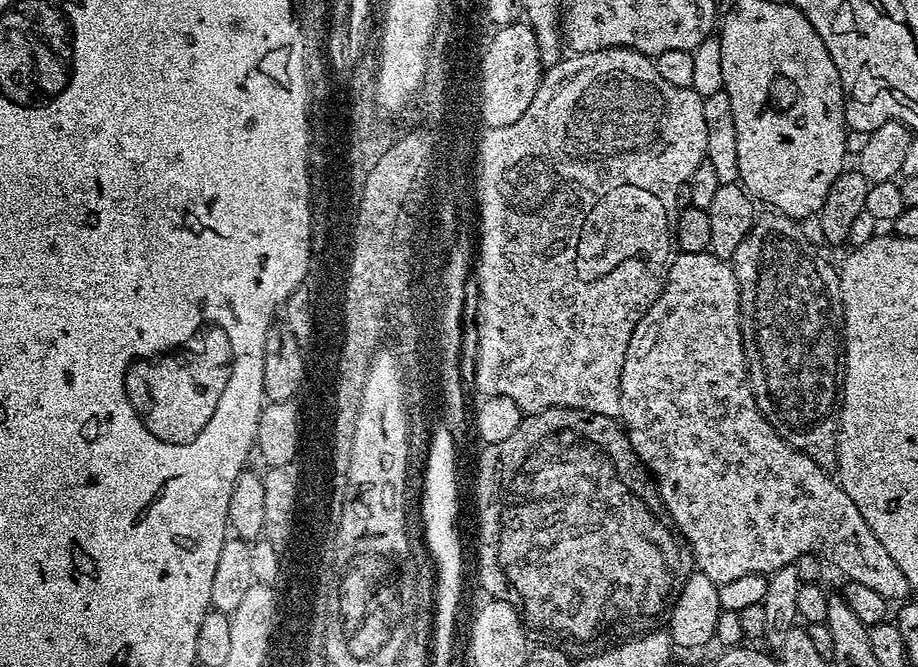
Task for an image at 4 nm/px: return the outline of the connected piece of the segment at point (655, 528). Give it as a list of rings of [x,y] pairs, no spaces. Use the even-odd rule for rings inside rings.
[[[547,408],[541,412],[525,415],[521,419],[518,430],[514,430],[514,434],[510,434],[510,438],[506,438],[502,442],[484,444],[481,449],[480,461],[476,464],[476,568],[480,571],[480,584],[488,591],[487,595],[491,599],[505,600],[515,604],[517,610],[522,613],[522,619],[529,629],[537,628],[538,631],[549,632],[552,636],[569,636],[572,640],[592,640],[603,628],[608,628],[611,624],[620,624],[623,620],[656,620],[660,615],[661,619],[671,609],[672,603],[675,602],[682,590],[685,579],[691,576],[694,571],[692,551],[682,543],[682,537],[676,530],[676,523],[672,521],[666,506],[662,502],[660,492],[656,489],[656,482],[653,480],[651,472],[640,461],[638,454],[630,446],[630,438],[613,417],[594,414],[593,412],[578,410],[577,408]]]

